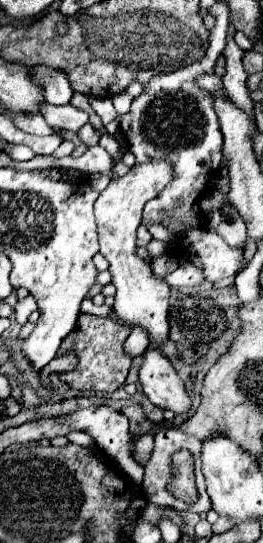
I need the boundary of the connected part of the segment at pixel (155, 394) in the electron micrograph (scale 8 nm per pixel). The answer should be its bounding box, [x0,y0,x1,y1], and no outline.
[139,348,191,416]

